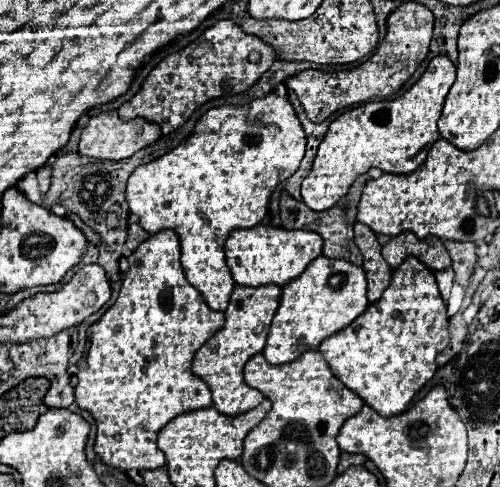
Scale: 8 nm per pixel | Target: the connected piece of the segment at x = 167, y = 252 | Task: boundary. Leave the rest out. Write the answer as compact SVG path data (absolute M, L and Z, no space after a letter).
M163 229L143 241L127 259L129 271L123 277L117 301L97 323L89 327L87 371L77 373L75 401L95 417L95 453L109 467L123 471L163 467L165 455L157 447L157 433L177 415L213 405L209 387L191 371L191 359L195 351L223 327L225 315L221 311L213 311L205 303L201 293L187 281L179 259L179 237L171 229Z

